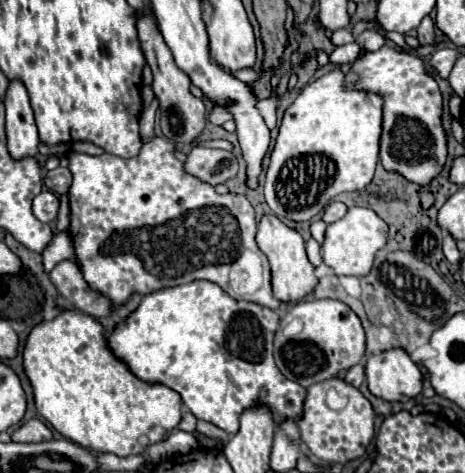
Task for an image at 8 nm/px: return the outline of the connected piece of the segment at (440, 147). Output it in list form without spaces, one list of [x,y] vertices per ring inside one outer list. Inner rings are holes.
[[[388,45],[378,51],[366,51],[346,73],[346,89],[376,93],[384,101],[380,135],[380,163],[384,169],[400,173],[410,183],[430,185],[446,163],[448,147],[442,127],[442,93],[436,77],[428,73],[426,61]]]

